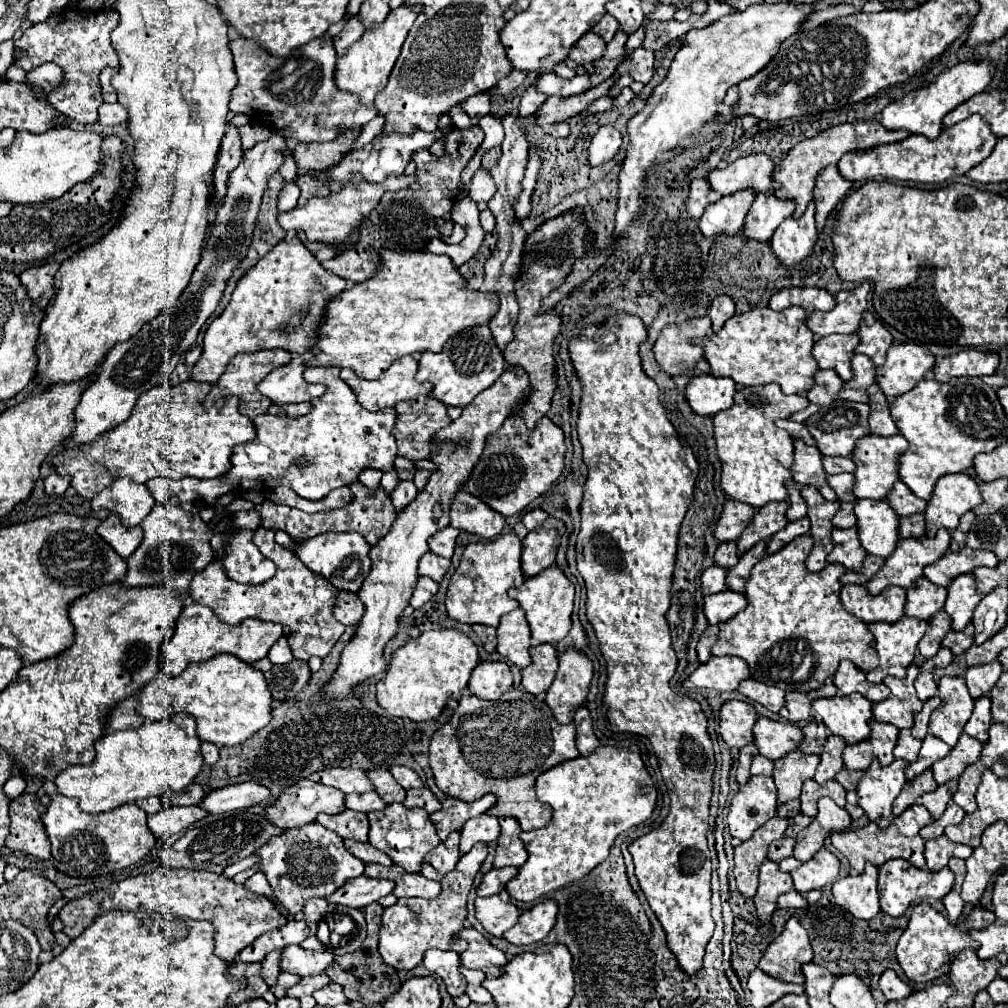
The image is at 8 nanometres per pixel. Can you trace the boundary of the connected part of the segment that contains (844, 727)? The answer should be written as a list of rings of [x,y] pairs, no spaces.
[[[863,694],[819,698],[813,702],[813,710],[823,718],[825,726],[845,738],[847,744],[859,744],[871,734],[869,720],[873,716],[873,704]]]

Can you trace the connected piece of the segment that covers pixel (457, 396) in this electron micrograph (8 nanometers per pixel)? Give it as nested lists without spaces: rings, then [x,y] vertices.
[[[489,326],[471,328],[471,332],[461,332],[447,342],[443,352],[425,352],[419,360],[417,380],[427,380],[433,384],[431,396],[449,406],[467,406],[479,392],[489,388],[503,374],[503,354],[495,346]]]

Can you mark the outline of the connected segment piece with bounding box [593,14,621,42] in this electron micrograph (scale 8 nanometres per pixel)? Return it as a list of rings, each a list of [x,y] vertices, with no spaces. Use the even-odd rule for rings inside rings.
[[[605,14],[605,16],[599,20],[599,24],[595,24],[595,28],[593,28],[593,32],[599,34],[605,42],[611,42],[611,38],[615,36],[617,30],[621,30],[621,24],[619,24],[611,14]]]

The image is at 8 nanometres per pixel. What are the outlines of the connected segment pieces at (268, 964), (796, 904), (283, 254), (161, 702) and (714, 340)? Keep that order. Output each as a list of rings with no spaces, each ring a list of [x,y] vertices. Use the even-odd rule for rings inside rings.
[[[271,952],[271,954],[267,954],[267,958],[261,962],[261,964],[263,964],[261,978],[265,980],[267,986],[273,986],[273,984],[277,982],[277,976],[281,974],[279,958],[281,958],[281,952]]]
[[[791,890],[787,894],[781,894],[779,896],[779,908],[793,908],[793,910],[801,910],[801,908],[807,908],[807,898],[797,892],[797,890]]]
[[[297,236],[279,242],[271,252],[267,252],[267,256],[263,256],[263,260],[259,260],[259,264],[255,264],[255,268],[249,268],[241,276],[237,288],[231,294],[231,302],[227,304],[223,314],[209,324],[203,338],[201,358],[191,368],[191,380],[215,384],[219,376],[225,372],[229,360],[237,354],[251,354],[265,348],[283,348],[291,354],[309,352],[315,346],[315,342],[319,342],[319,326],[325,320],[327,304],[333,298],[337,298],[343,290],[345,290],[345,280],[327,272]],[[289,326],[293,328],[293,332],[287,332]]]
[[[217,654],[211,660],[191,664],[183,674],[168,677],[161,671],[151,680],[143,692],[139,692],[139,714],[149,720],[167,720],[177,712],[189,712],[197,718],[197,734],[201,740],[207,740],[217,746],[237,746],[259,732],[263,726],[271,722],[271,692],[267,690],[267,680],[261,670],[253,668],[249,662],[239,660],[231,654]]]
[[[791,306],[783,312],[771,308],[755,308],[751,314],[737,314],[725,322],[725,326],[711,336],[699,340],[699,346],[705,352],[705,360],[711,364],[711,374],[733,378],[741,386],[757,386],[777,382],[785,394],[805,394],[815,386],[815,372],[819,370],[817,360],[813,358],[813,332],[807,328],[807,312],[799,306]]]

